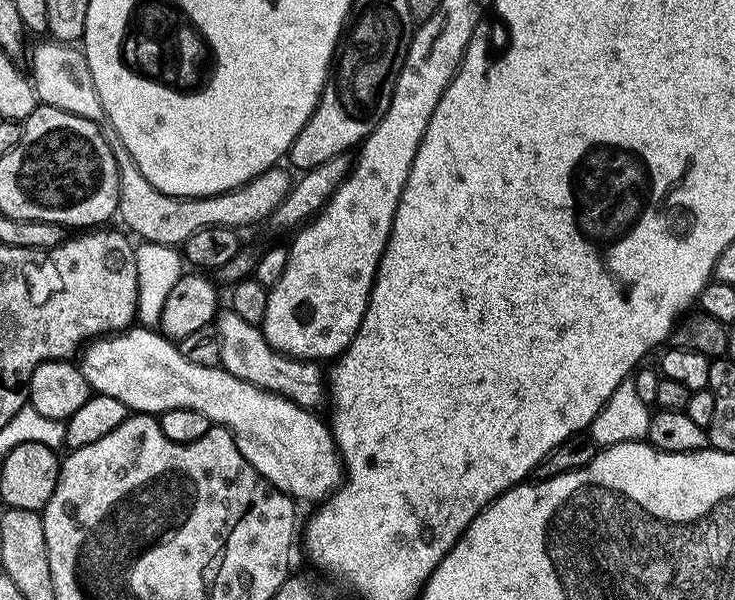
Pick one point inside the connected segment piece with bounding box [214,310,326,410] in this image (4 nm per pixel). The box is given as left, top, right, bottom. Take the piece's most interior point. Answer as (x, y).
(245, 353)

